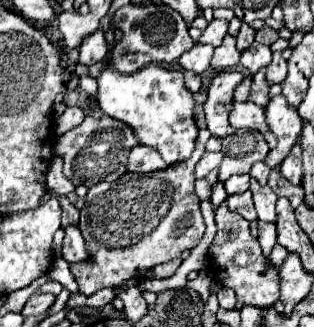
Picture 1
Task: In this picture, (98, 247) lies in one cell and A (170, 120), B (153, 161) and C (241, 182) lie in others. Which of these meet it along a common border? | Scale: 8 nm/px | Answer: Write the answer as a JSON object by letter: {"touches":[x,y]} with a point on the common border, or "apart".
{"A":{"touches":[178,162]},"B":{"touches":[147,172]},"C":"apart"}

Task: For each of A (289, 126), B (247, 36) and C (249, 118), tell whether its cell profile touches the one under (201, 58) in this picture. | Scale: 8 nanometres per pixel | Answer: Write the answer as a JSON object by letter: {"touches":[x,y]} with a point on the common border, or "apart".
{"A":"apart","B":"apart","C":"apart"}

